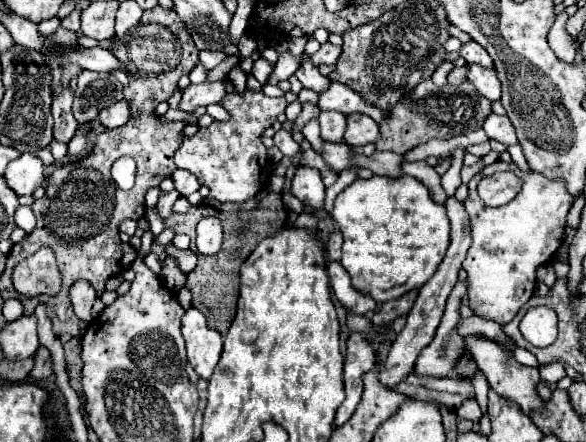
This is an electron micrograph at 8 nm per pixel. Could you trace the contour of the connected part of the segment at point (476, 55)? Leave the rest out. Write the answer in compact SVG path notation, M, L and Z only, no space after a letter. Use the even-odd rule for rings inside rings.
M469 40L467 44L461 46L459 56L465 58L467 64L481 64L485 68L493 68L493 60L489 58L489 54L477 42L473 42L473 40Z

